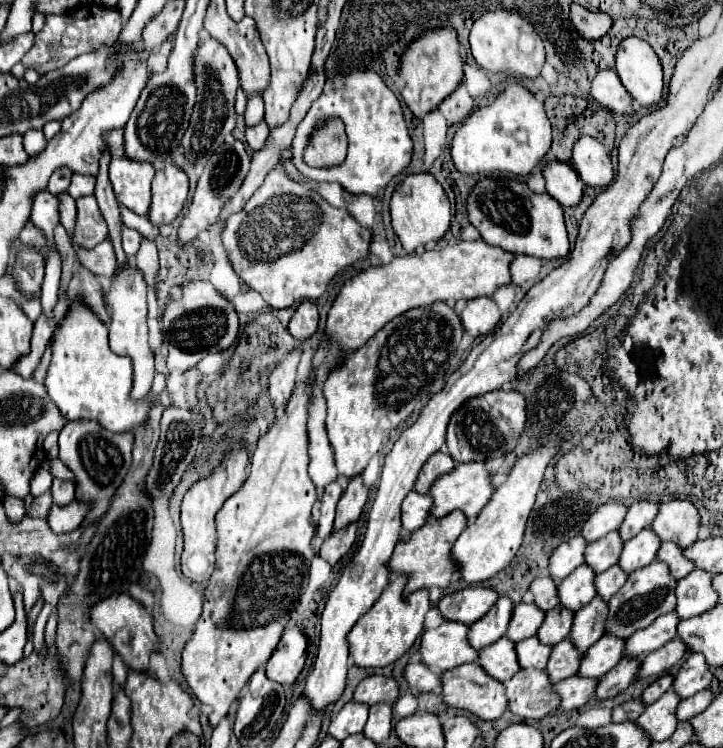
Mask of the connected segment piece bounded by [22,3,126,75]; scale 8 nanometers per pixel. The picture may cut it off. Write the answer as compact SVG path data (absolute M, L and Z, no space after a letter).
M96 3L76 7L76 9L66 11L62 15L48 15L44 29L40 33L36 33L34 45L22 57L22 63L24 63L24 67L36 69L40 75L54 71L54 69L60 69L62 65L66 65L68 61L72 61L74 57L78 57L82 53L96 51L100 45L116 43L124 25L126 25L126 21L122 19L118 9L102 7Z

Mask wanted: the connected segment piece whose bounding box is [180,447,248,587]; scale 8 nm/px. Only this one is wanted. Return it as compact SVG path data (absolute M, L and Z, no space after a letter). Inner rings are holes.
M238 447L238 449L234 449L232 455L228 455L228 459L210 477L194 483L190 487L190 491L184 495L182 513L180 513L182 533L184 533L182 573L184 573L184 577L188 577L194 583L200 583L202 587L206 587L206 583L212 575L212 569L214 569L214 547L216 547L214 517L216 517L218 509L222 507L222 501L226 501L226 497L230 497L230 493L238 491L242 481L246 481L246 467L248 467L248 455L242 447ZM190 557L192 557L192 563L188 567Z

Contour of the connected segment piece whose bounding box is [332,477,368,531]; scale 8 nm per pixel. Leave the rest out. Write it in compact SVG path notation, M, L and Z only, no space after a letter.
M352 477L348 487L344 489L340 501L338 501L336 521L334 521L334 529L332 531L340 531L346 525L354 523L360 517L366 499L368 499L368 489L362 485L362 479L360 477Z

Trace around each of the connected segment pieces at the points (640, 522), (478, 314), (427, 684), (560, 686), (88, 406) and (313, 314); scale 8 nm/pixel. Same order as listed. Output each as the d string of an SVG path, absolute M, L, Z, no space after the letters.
M646 499L632 503L630 509L628 509L626 519L622 521L622 525L620 525L620 529L618 529L618 531L620 531L620 537L622 537L624 541L628 541L630 537L634 537L636 533L640 533L642 529L650 527L650 523L654 521L658 509L660 509L658 503L646 501Z
M492 297L470 299L466 309L462 311L464 329L470 331L476 337L494 331L500 317L502 317L502 313L500 313L500 309L498 309L498 305L494 303Z
M410 661L404 669L408 685L416 685L422 691L436 691L442 685L442 679L438 673L430 671L422 661Z
M566 677L562 681L558 681L554 687L558 691L558 695L562 697L560 703L560 711L570 711L570 709L578 709L586 703L592 701L596 687L598 687L600 679L590 679L590 677Z
M78 295L72 299L66 317L58 325L52 337L52 361L46 371L44 387L52 401L62 409L68 421L74 419L98 419L106 429L114 433L130 431L134 425L146 421L146 409L150 399L132 401L132 363L120 357L108 347L108 327L98 321L90 305Z
M302 301L300 307L296 309L294 317L290 319L288 331L298 341L310 339L318 331L318 309L316 309L316 305L310 301Z

